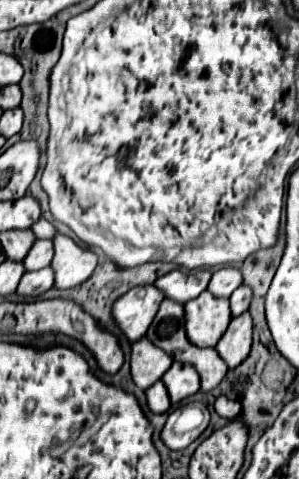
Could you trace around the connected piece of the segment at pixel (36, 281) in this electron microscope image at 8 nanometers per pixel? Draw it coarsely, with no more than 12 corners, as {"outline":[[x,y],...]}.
{"outline":[[52,268],[26,272],[18,294],[40,296],[54,286]]}

